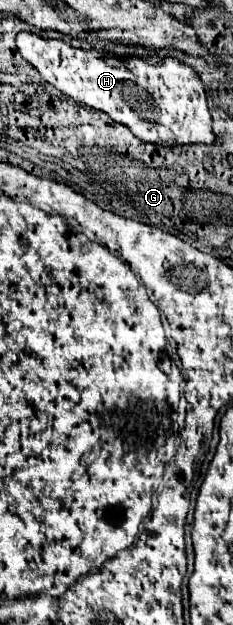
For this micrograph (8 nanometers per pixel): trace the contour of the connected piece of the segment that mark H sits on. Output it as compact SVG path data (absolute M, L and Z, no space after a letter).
M31 32L17 34L17 50L49 84L53 84L67 96L75 98L77 102L105 112L117 124L127 126L141 142L159 144L159 146L185 146L185 144L213 144L217 140L211 128L207 94L201 78L189 66L185 66L175 58L165 58L163 64L151 66L141 58L127 58L127 60L109 58L99 50L73 48L63 40L45 40Z

